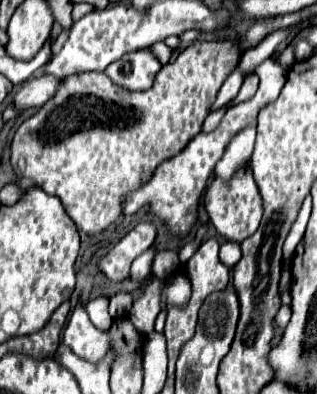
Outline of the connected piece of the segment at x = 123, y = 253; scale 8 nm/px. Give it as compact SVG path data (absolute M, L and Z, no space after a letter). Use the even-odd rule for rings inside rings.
M149 222L137 224L119 244L115 244L111 248L111 252L105 258L101 258L101 262L99 262L101 272L105 272L113 280L127 278L131 262L151 246L153 238L155 238L153 224L149 224Z

